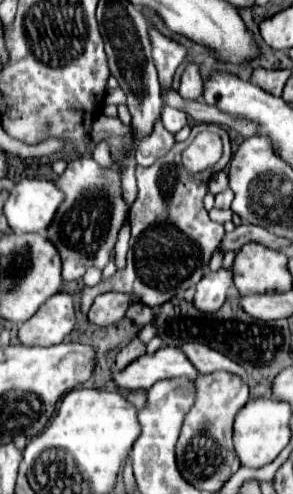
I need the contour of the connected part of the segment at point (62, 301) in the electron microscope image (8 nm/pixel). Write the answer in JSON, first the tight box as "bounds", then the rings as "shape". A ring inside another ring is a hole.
{"bounds":[18,292,74,346],"shape":[[[58,292],[18,328],[18,340],[24,346],[56,346],[68,338],[74,326],[74,298]]]}

